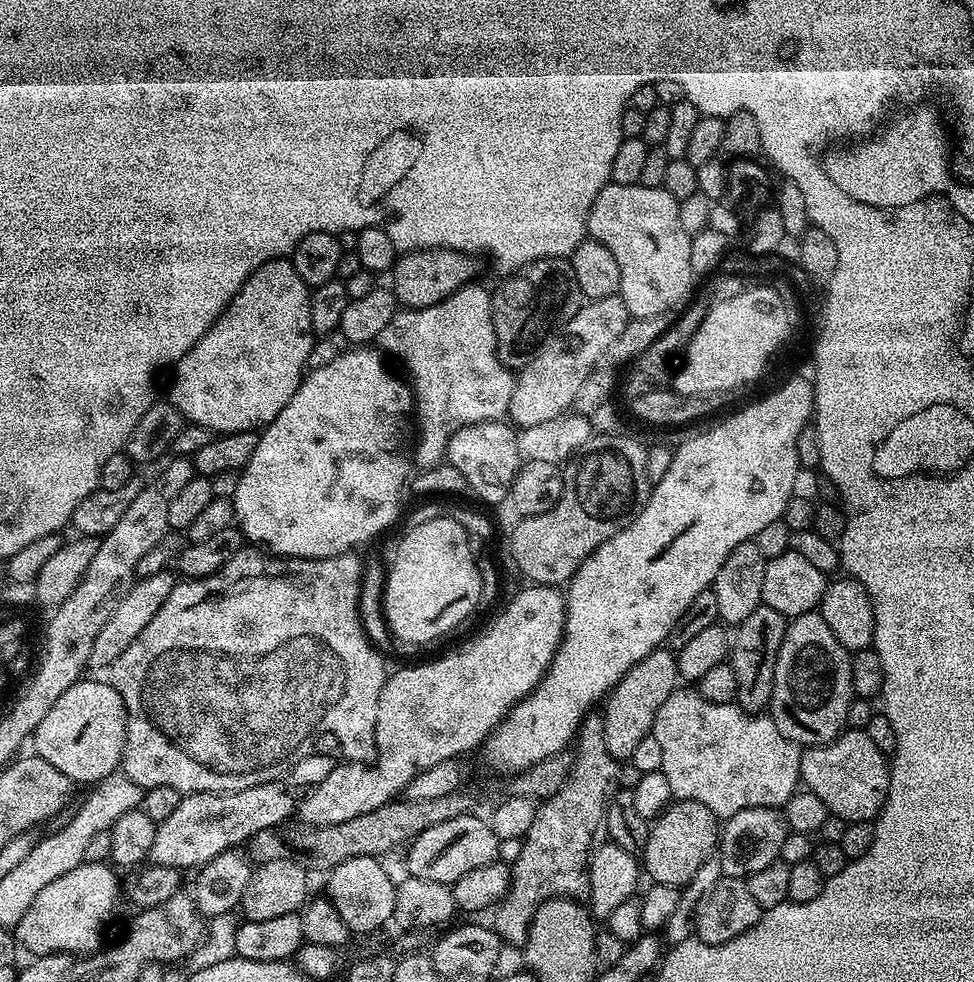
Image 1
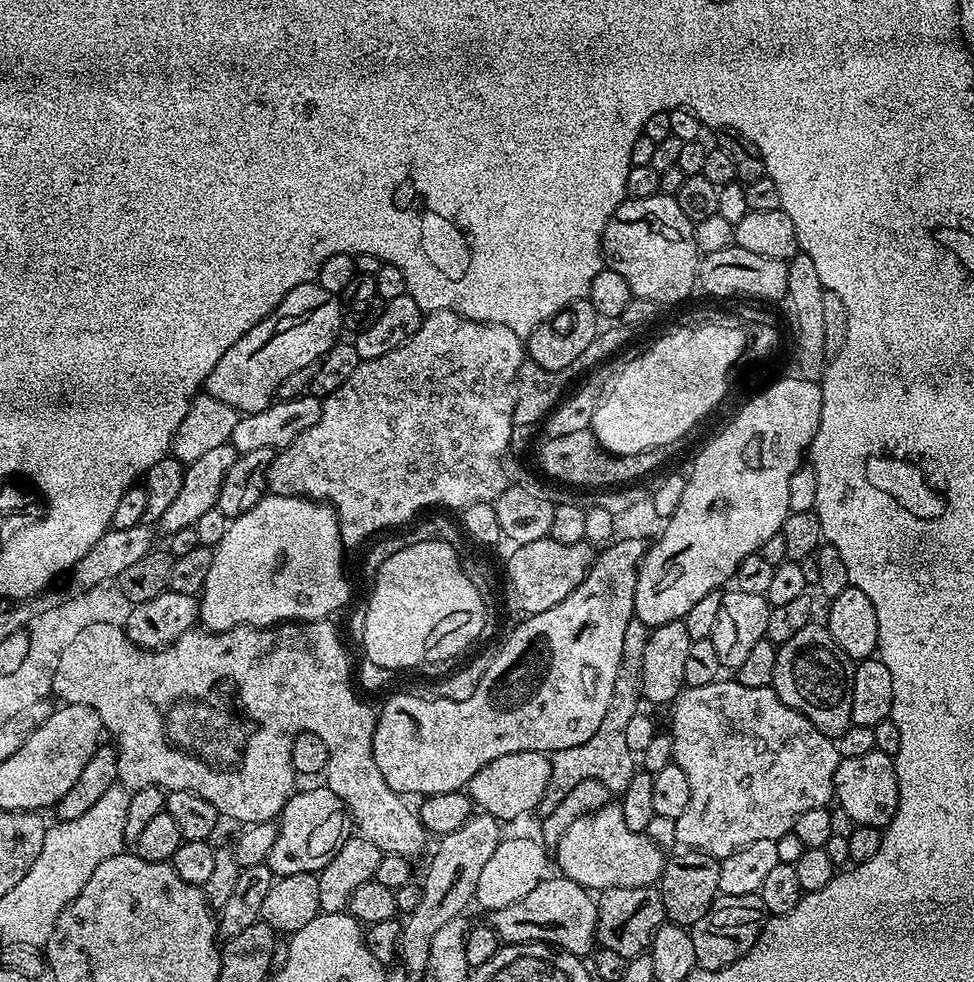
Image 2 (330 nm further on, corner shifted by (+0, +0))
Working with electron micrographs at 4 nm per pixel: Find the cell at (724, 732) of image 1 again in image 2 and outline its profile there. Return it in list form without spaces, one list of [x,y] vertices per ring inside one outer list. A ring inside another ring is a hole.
[[[721,678],[714,681],[710,686],[685,687],[684,691],[676,697],[670,711],[672,711],[670,735],[674,742],[672,759],[675,764],[682,766],[682,770],[686,770],[686,778],[690,778],[690,802],[686,806],[685,812],[674,822],[676,840],[678,843],[684,844],[680,846],[685,849],[705,852],[711,856],[723,858],[742,850],[742,846],[750,846],[750,842],[775,841],[782,838],[782,834],[790,832],[794,822],[798,822],[798,817],[801,814],[806,814],[806,810],[823,808],[833,803],[834,774],[838,770],[842,759],[836,749],[835,739],[822,734],[822,730],[818,730],[818,726],[814,726],[814,722],[810,722],[810,718],[806,718],[798,710],[786,706],[786,702],[782,702],[782,698],[778,698],[778,694],[772,687],[742,686],[734,678],[728,678],[728,680],[727,678]]]

